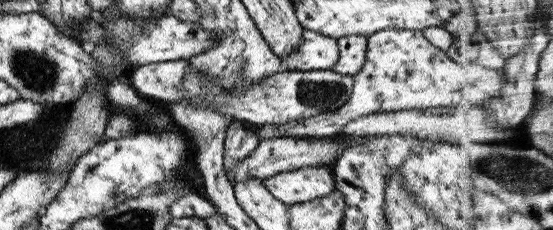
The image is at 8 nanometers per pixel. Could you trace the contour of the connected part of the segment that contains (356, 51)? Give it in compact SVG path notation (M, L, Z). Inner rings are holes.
M344 35L336 40L338 61L332 69L341 75L355 75L364 63L367 47L366 37L362 35Z

